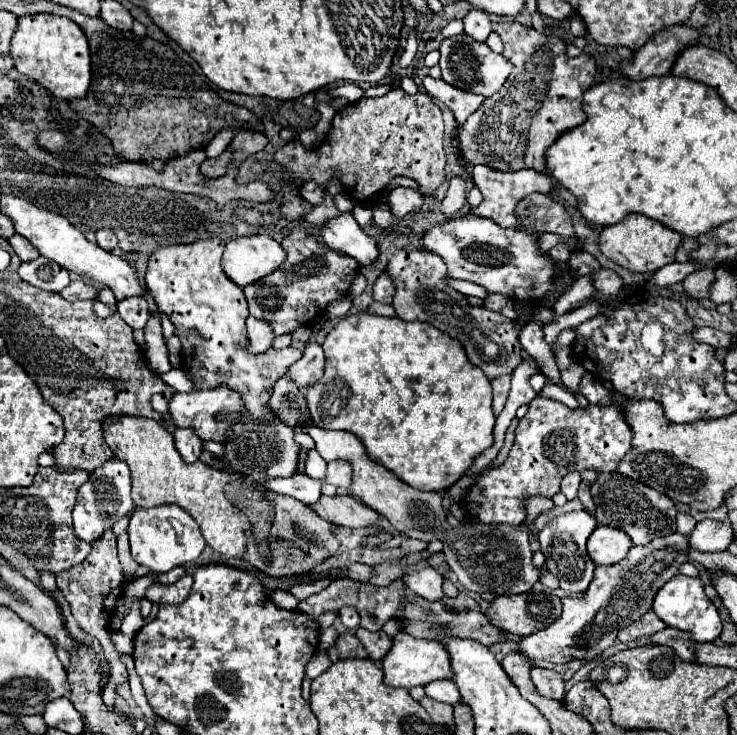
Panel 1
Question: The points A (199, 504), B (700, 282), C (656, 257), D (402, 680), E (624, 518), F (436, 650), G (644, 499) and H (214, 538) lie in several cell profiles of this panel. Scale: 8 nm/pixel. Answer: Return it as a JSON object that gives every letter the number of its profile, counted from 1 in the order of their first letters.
{"A":1,"B":2,"C":3,"D":4,"E":5,"F":4,"G":5,"H":1}

